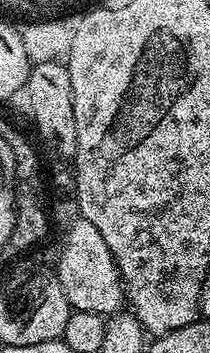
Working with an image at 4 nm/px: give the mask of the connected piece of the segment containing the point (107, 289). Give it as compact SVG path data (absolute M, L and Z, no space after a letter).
M76 219L69 227L64 246L60 249L60 262L54 265L54 272L73 310L111 315L125 308L124 283L120 279L116 260L114 255L110 255L110 247L106 247L106 239L102 239L102 231L98 231L94 223Z

